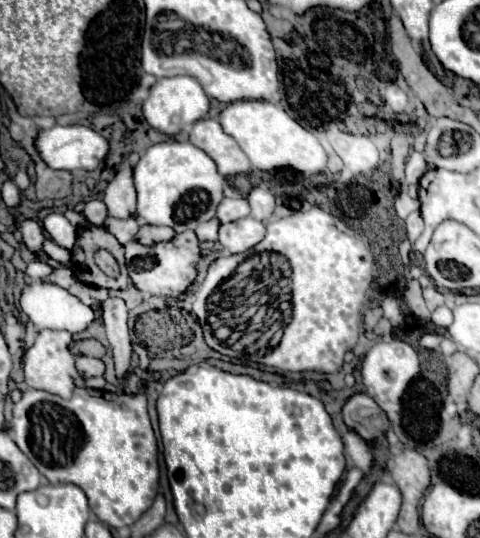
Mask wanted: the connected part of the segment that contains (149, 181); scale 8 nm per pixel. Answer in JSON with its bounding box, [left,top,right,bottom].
[134,141,226,233]

